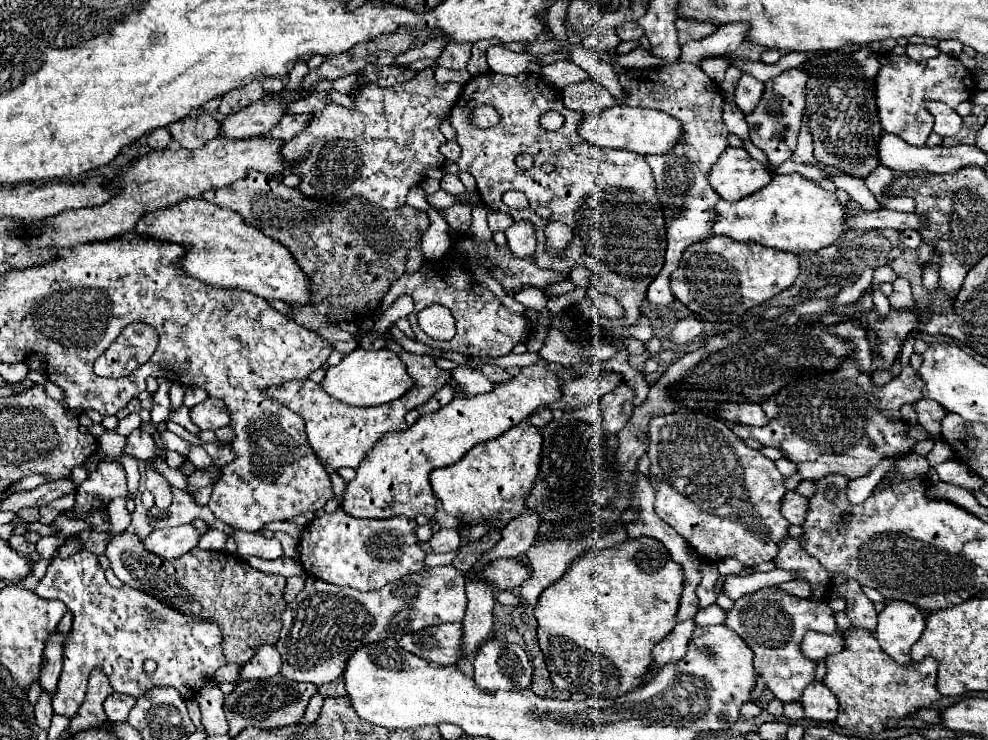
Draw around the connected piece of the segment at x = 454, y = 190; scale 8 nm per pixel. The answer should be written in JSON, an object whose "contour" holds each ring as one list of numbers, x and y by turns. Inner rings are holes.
{"contour":[[446,173,446,175,444,175,444,187,446,187,446,191,448,191,450,195,454,195,454,197,462,197,462,195,466,193,466,189,464,189,462,181,458,179,458,175]]}

